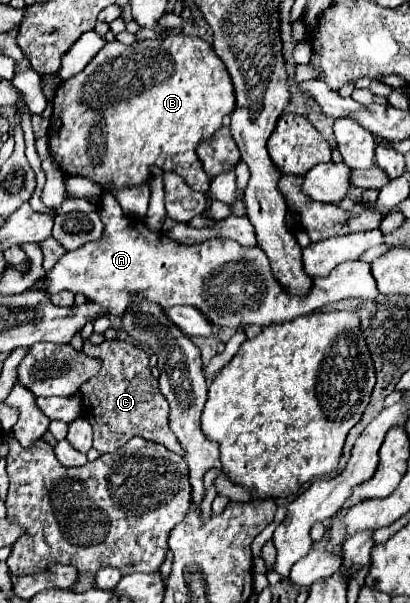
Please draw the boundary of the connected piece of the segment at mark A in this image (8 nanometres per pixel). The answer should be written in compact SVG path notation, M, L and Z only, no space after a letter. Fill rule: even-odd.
M102 194L102 210L100 210L100 220L104 224L102 238L92 240L90 244L84 244L82 248L76 248L72 252L66 252L52 268L52 272L46 272L42 280L36 280L30 290L44 290L48 296L54 296L62 290L70 290L74 294L84 294L88 300L104 306L110 310L112 316L122 316L132 302L136 300L150 300L160 304L162 308L172 308L172 306L194 306L198 308L208 320L222 328L238 328L244 324L258 324L258 326L268 326L268 324L280 324L294 320L296 316L310 314L326 304L344 300L344 298L364 298L364 300L374 300L378 296L376 282L370 274L370 264L366 262L346 262L334 268L330 276L324 278L312 278L312 290L306 296L290 296L278 280L274 280L274 274L270 272L270 264L266 260L266 254L258 246L242 246L236 240L230 238L212 238L204 240L202 244L180 244L168 238L162 232L152 232L146 228L142 220L130 220L120 204L114 200L112 194Z

